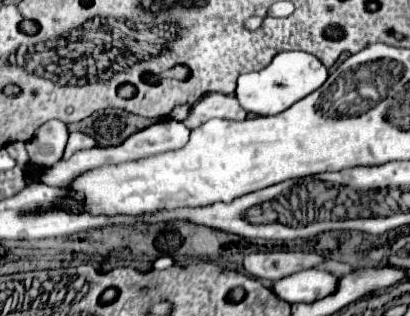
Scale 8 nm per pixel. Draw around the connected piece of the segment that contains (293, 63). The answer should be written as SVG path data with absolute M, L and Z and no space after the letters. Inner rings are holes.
M279 52L271 64L259 72L241 74L237 80L235 96L239 104L259 116L279 114L293 106L297 100L305 98L307 94L315 92L323 82L327 80L327 68L321 64L321 60L309 52Z

